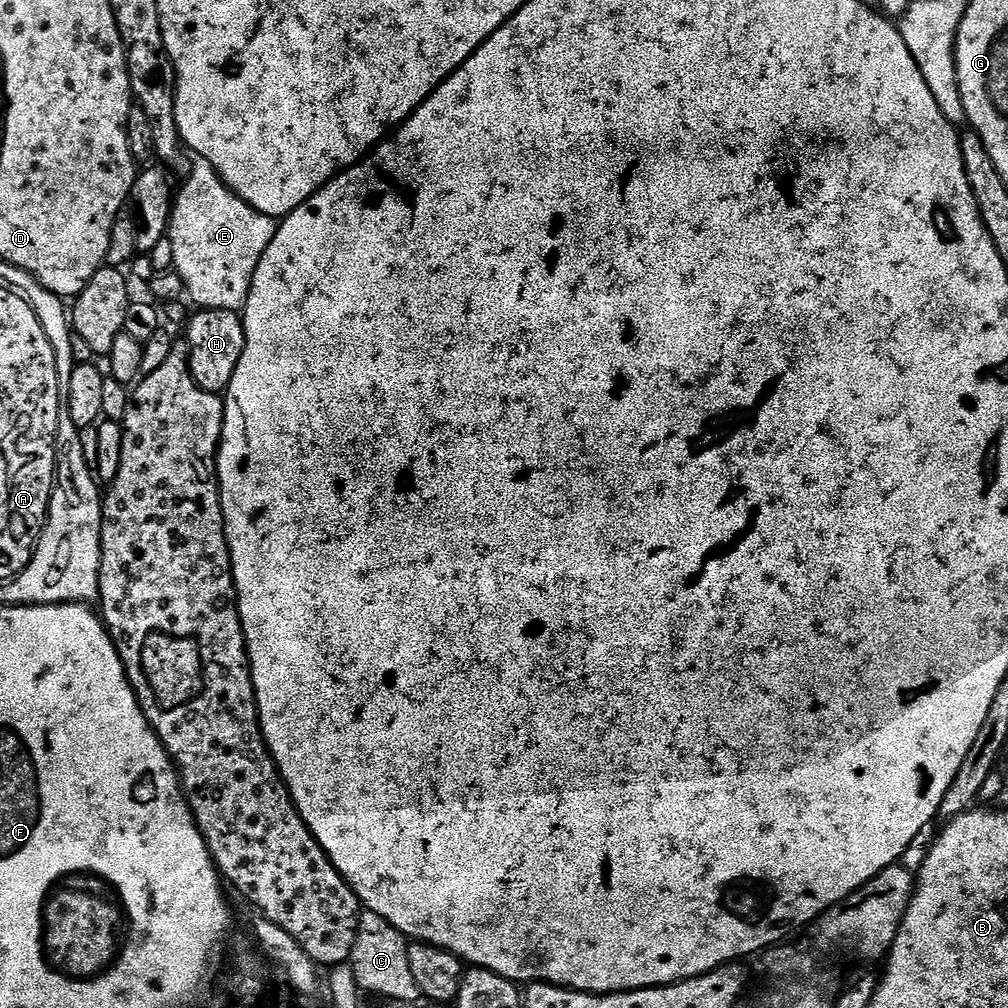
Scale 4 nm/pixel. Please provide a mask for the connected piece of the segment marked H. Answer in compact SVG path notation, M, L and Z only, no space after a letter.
M213 308L200 310L188 320L186 329L188 370L194 382L198 382L198 386L202 386L202 390L207 392L227 392L230 378L234 378L234 370L238 370L238 358L242 358L242 350L246 346L246 330L241 313Z

